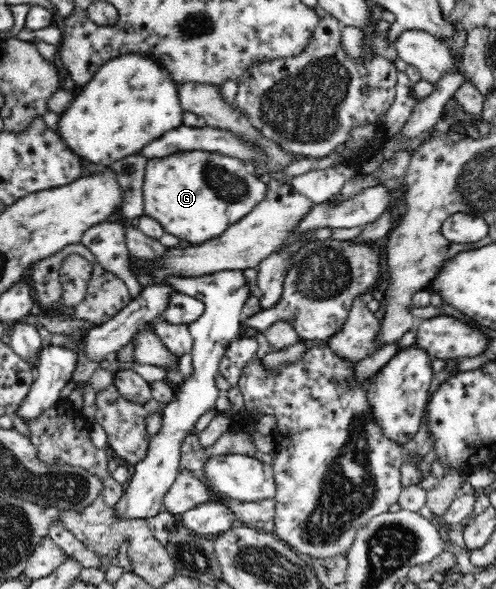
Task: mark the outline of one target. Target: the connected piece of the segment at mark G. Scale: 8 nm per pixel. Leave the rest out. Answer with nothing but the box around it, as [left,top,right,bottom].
[143,150,268,247]

